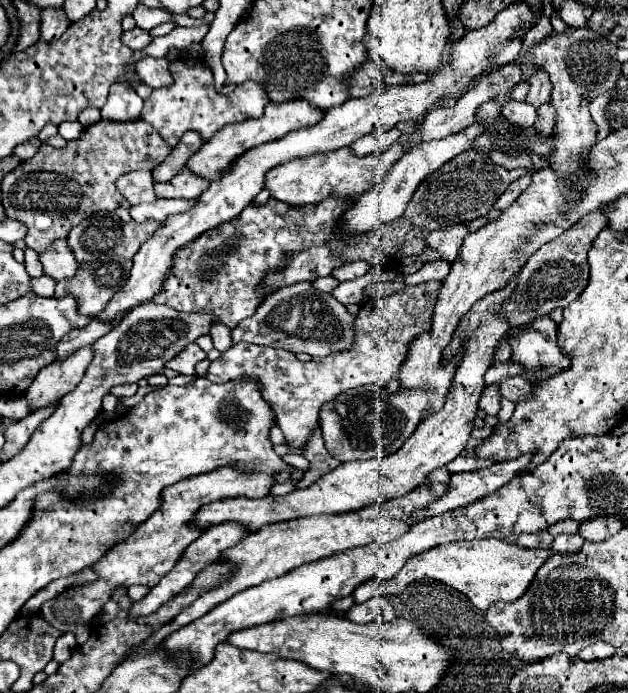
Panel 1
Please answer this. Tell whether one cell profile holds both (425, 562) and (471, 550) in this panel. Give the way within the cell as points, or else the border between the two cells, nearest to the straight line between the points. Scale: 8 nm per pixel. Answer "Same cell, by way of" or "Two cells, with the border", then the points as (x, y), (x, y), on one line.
Same cell, by way of (456, 554), (471, 553)

